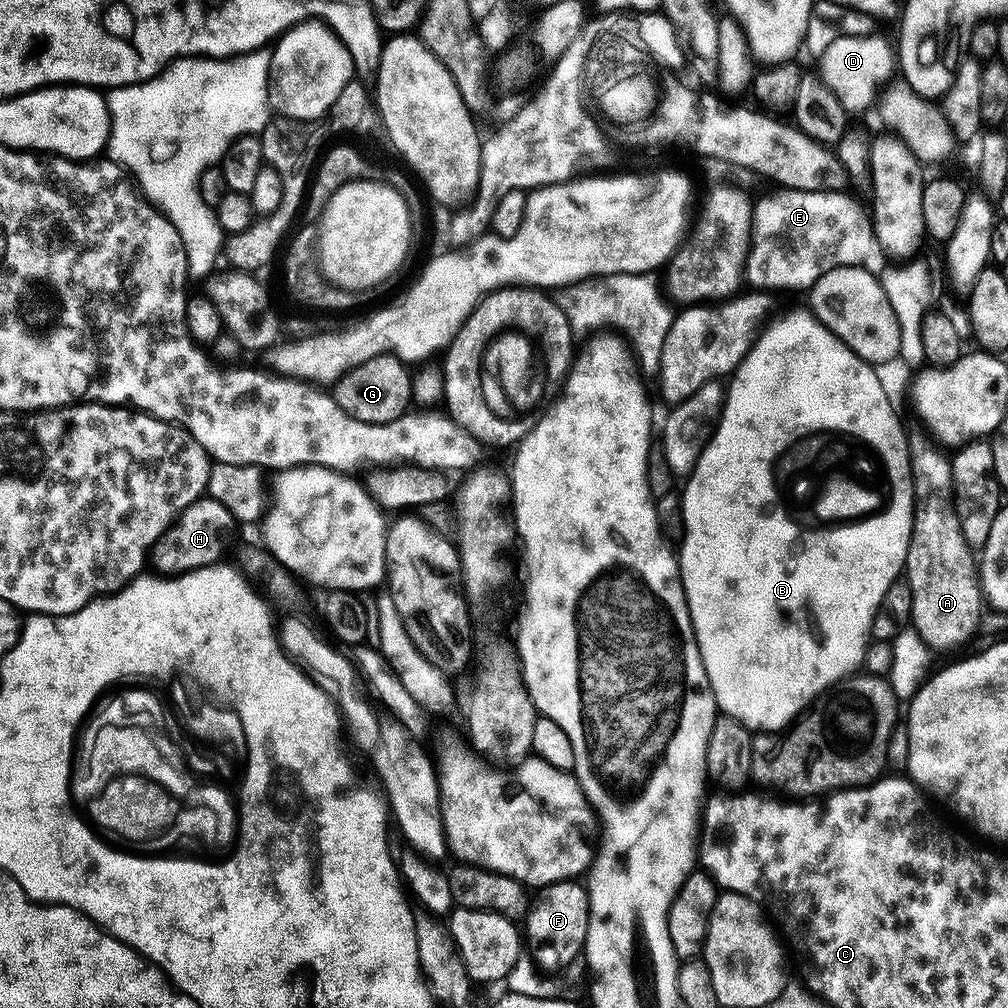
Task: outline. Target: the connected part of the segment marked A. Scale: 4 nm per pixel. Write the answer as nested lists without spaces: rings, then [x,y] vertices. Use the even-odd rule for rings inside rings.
[[[919,431],[907,433],[916,505],[912,511],[912,533],[902,576],[912,599],[911,627],[928,643],[929,648],[940,653],[966,643],[975,634],[976,627],[980,624],[982,591],[978,583],[978,564],[974,559],[973,549],[969,548],[966,538],[962,538],[962,526],[958,522],[956,495],[952,489],[951,459],[940,453],[941,445],[927,431]]]

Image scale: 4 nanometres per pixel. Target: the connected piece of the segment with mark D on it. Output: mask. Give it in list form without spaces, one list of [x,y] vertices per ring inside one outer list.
[[[836,34],[836,37],[824,48],[820,56],[819,75],[828,86],[834,90],[838,102],[842,102],[849,114],[864,112],[868,107],[877,103],[878,97],[885,91],[892,71],[898,68],[898,52],[886,37],[881,34],[871,36],[845,36]]]

